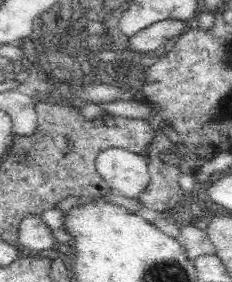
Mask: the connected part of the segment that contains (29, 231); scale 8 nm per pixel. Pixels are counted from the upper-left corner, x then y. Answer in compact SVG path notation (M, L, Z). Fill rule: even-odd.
M25 216L18 227L17 245L25 252L36 254L55 247L51 230L43 224L40 216Z

